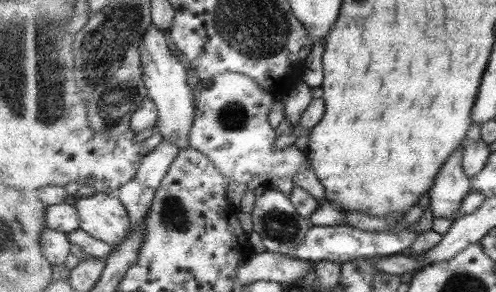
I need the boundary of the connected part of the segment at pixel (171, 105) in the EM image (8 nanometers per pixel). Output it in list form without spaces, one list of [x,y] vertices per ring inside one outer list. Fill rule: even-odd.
[[[155,23],[145,34],[141,54],[143,57],[143,69],[145,71],[146,84],[149,89],[149,98],[159,106],[161,119],[157,130],[163,133],[165,140],[173,140],[173,144],[181,147],[181,151],[189,149],[191,143],[191,131],[196,119],[198,108],[195,103],[195,89],[189,85],[189,65],[181,62],[169,49],[169,34],[162,31]]]

